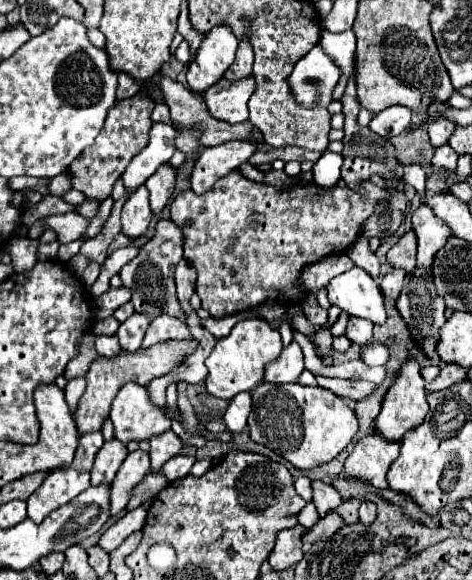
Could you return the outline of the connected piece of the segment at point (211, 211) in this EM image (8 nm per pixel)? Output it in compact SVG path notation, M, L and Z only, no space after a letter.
M238 169L222 177L206 197L192 193L192 189L182 191L170 205L170 219L184 231L184 259L196 269L196 293L202 299L202 307L214 317L222 319L234 315L236 311L252 309L268 299L276 299L284 305L300 303L304 293L298 287L298 273L308 265L326 255L342 253L348 249L360 235L364 221L374 215L382 199L388 199L390 193L362 181L354 191L348 185L322 189L318 185L306 187L286 187L276 189L264 183L246 179Z

